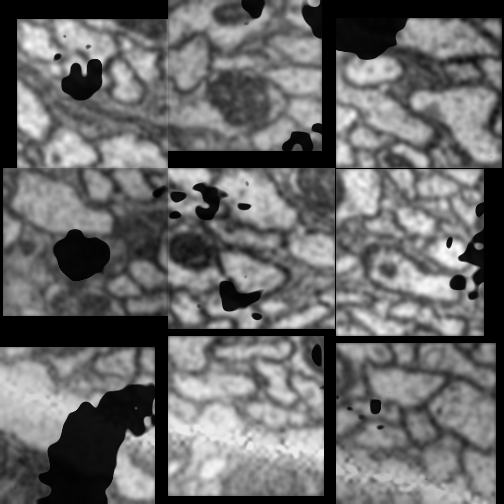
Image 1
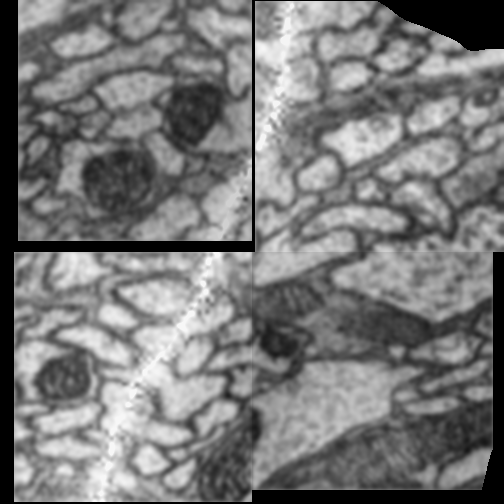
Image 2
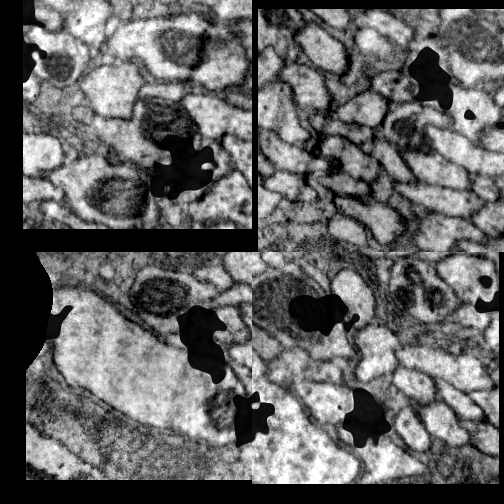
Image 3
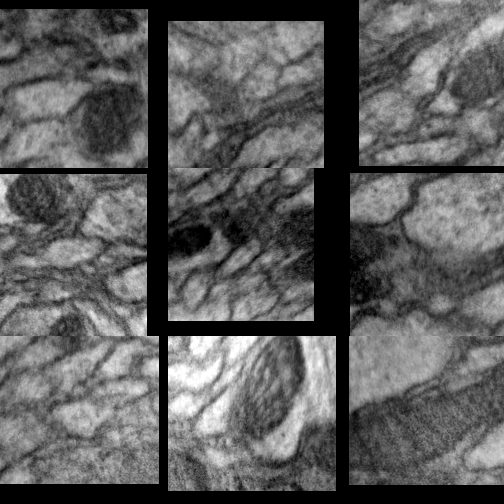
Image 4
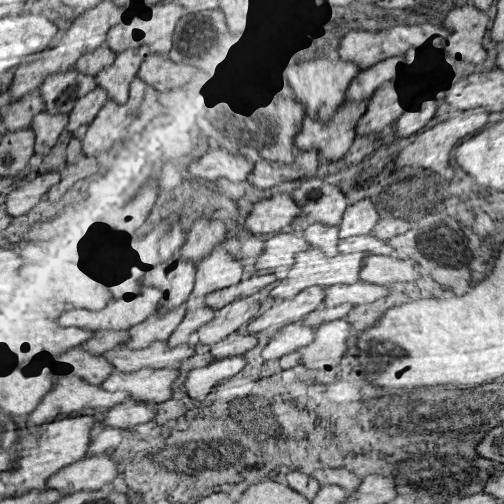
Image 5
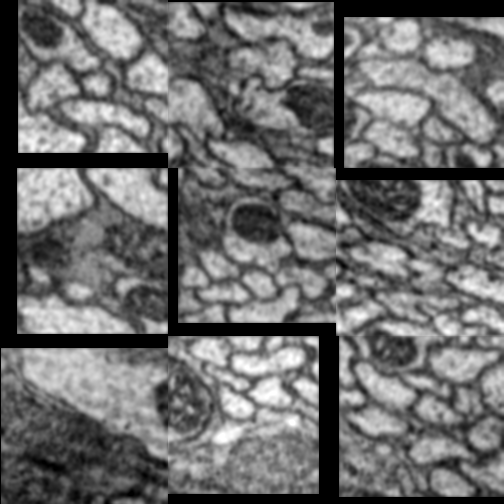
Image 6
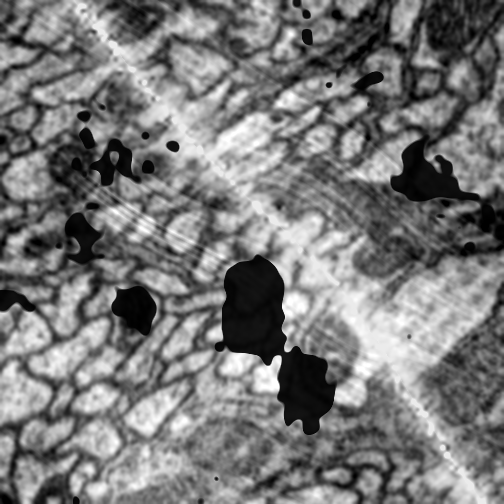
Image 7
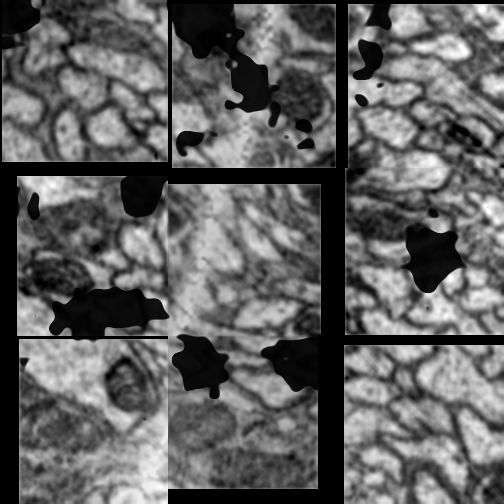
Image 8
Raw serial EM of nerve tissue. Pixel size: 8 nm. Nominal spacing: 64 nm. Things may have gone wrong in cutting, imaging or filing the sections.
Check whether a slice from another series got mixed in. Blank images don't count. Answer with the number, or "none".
none

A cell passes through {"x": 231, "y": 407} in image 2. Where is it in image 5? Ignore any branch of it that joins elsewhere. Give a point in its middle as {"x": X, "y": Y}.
{"x": 358, "y": 292}

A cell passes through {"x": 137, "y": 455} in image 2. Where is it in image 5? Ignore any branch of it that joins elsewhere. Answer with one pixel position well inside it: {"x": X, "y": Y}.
{"x": 289, "y": 337}

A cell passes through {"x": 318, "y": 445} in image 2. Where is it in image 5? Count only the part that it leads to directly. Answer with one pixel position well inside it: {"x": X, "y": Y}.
{"x": 465, "y": 344}

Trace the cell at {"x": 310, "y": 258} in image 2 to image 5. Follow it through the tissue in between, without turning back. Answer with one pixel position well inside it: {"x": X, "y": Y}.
{"x": 433, "y": 148}

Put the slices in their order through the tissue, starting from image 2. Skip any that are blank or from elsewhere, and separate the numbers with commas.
2, 6, 1, 4, 7, 8, 3, 5

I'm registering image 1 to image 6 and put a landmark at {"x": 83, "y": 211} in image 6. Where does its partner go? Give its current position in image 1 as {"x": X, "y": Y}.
{"x": 16, "y": 244}

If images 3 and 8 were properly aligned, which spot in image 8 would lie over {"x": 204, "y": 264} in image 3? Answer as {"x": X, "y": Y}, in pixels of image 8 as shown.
{"x": 92, "y": 242}

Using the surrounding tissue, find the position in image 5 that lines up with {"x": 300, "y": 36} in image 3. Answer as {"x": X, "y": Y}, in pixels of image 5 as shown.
{"x": 287, "y": 212}

